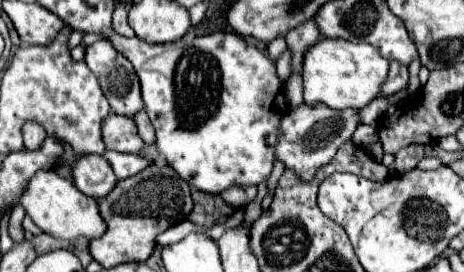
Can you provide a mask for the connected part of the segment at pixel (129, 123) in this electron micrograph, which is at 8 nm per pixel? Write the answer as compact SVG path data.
M116 113L104 117L102 141L106 149L120 153L140 153L140 149L144 147L144 141L136 133L134 121L126 115L116 115Z

